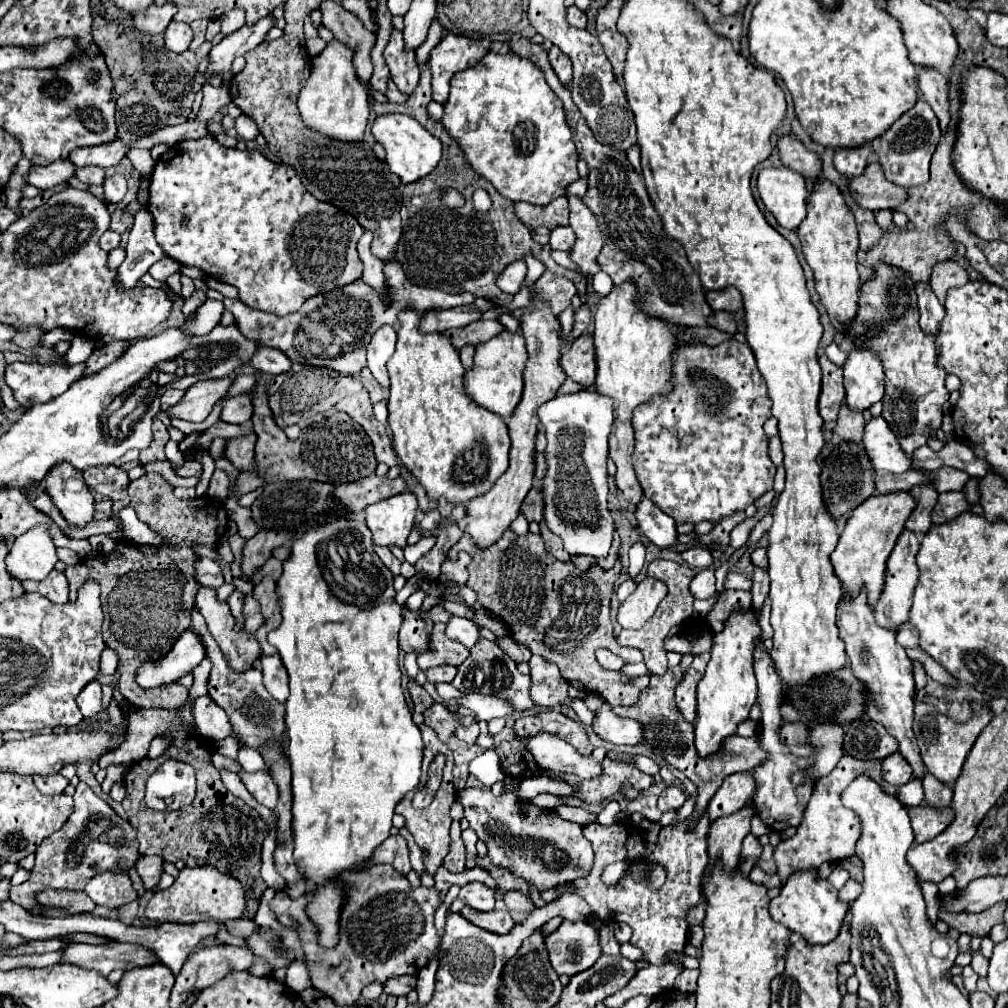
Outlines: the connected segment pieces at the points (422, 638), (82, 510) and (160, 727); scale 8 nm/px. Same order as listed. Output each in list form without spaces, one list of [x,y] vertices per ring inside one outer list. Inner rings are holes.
[[[406,613],[400,629],[400,649],[416,655],[430,651],[430,635],[424,619],[418,613]]]
[[[62,461],[50,469],[44,479],[46,491],[52,497],[54,505],[66,517],[70,525],[84,527],[94,513],[94,497],[80,479],[80,471],[74,469],[68,461]]]
[[[138,709],[130,713],[128,727],[124,729],[122,745],[116,751],[110,751],[98,759],[100,769],[106,769],[110,763],[134,763],[146,757],[150,741],[158,737],[170,725],[176,725],[176,713],[160,709]]]

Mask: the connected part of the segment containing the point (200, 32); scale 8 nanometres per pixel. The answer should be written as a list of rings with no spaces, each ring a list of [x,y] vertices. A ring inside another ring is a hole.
[[[200,19],[200,21],[190,23],[190,27],[192,27],[192,31],[194,31],[194,39],[192,39],[192,43],[190,43],[190,51],[196,51],[196,49],[204,43],[206,25],[208,25],[208,21],[206,21],[206,19]]]

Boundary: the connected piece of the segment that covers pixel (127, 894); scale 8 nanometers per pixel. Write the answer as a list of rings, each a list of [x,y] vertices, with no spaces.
[[[102,871],[90,879],[84,891],[96,901],[96,905],[110,909],[122,907],[124,903],[130,903],[138,897],[128,873],[124,871]]]

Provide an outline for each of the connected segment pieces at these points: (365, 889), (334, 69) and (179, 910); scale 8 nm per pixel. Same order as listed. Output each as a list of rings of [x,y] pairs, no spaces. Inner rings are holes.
[[[374,865],[366,871],[352,873],[344,871],[340,885],[342,889],[346,889],[346,895],[340,907],[340,941],[336,947],[326,949],[318,943],[318,929],[314,927],[306,911],[308,903],[312,901],[310,897],[314,895],[312,891],[292,901],[290,915],[300,921],[298,933],[308,965],[312,967],[312,971],[322,971],[318,973],[322,981],[316,975],[316,989],[332,997],[336,1005],[352,1007],[360,999],[360,991],[368,983],[384,983],[390,975],[418,973],[422,967],[428,965],[430,955],[440,941],[434,929],[434,911],[440,905],[440,893],[434,887],[418,887],[412,891],[408,879],[398,877],[398,873],[390,869],[390,865]]]
[[[328,43],[326,49],[314,59],[312,73],[300,91],[298,107],[308,129],[344,143],[362,141],[370,117],[370,97],[356,79],[352,51],[344,43]]]
[[[202,865],[202,867],[184,867],[172,887],[158,889],[154,897],[146,905],[146,917],[152,923],[196,923],[206,919],[226,921],[226,919],[238,919],[242,917],[246,909],[244,899],[244,887],[242,883],[230,875],[214,869],[214,865]]]

